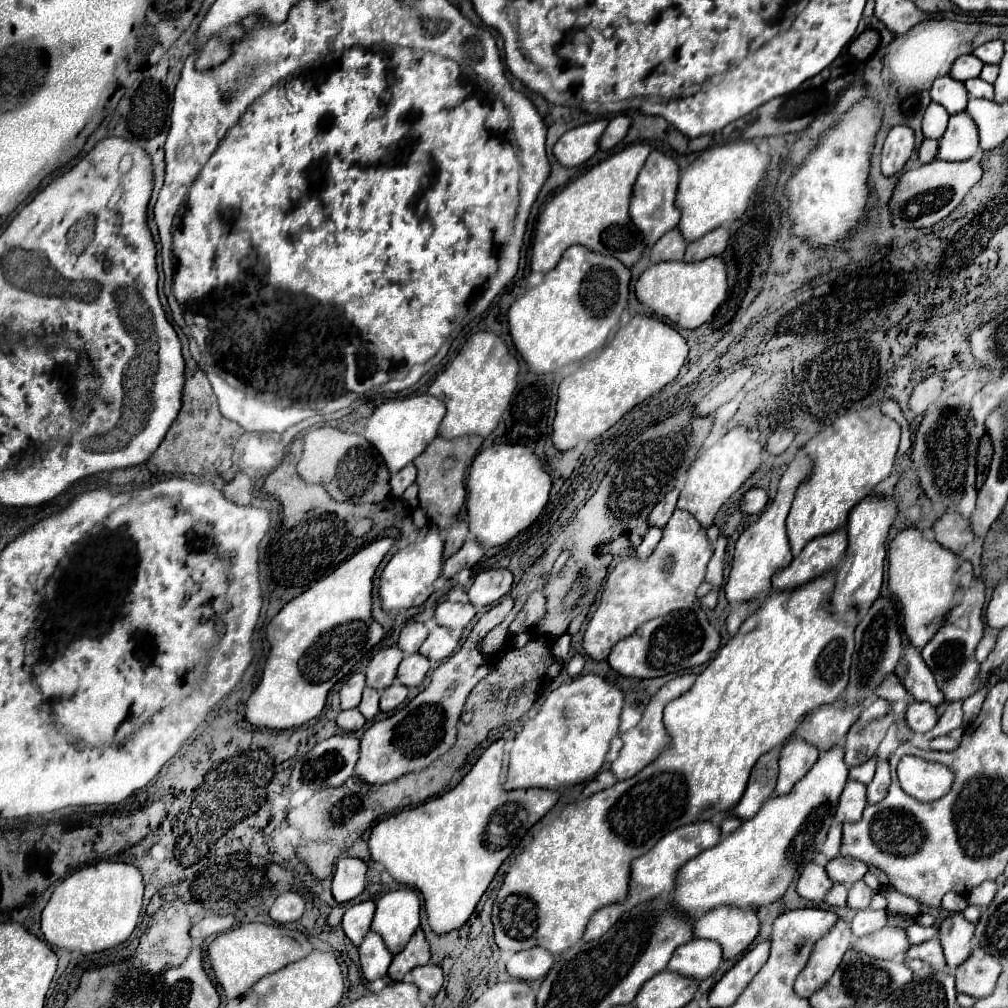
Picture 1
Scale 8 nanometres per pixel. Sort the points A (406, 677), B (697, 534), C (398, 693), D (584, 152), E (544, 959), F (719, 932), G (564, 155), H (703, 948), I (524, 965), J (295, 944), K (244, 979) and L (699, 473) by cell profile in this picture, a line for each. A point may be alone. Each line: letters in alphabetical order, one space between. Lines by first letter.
A
B
C
D G
E I
F
H
J K
L

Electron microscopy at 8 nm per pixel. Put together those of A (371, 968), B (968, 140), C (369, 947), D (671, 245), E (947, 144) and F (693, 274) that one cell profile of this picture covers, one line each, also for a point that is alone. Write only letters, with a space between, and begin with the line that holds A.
A C
B E
D
F

